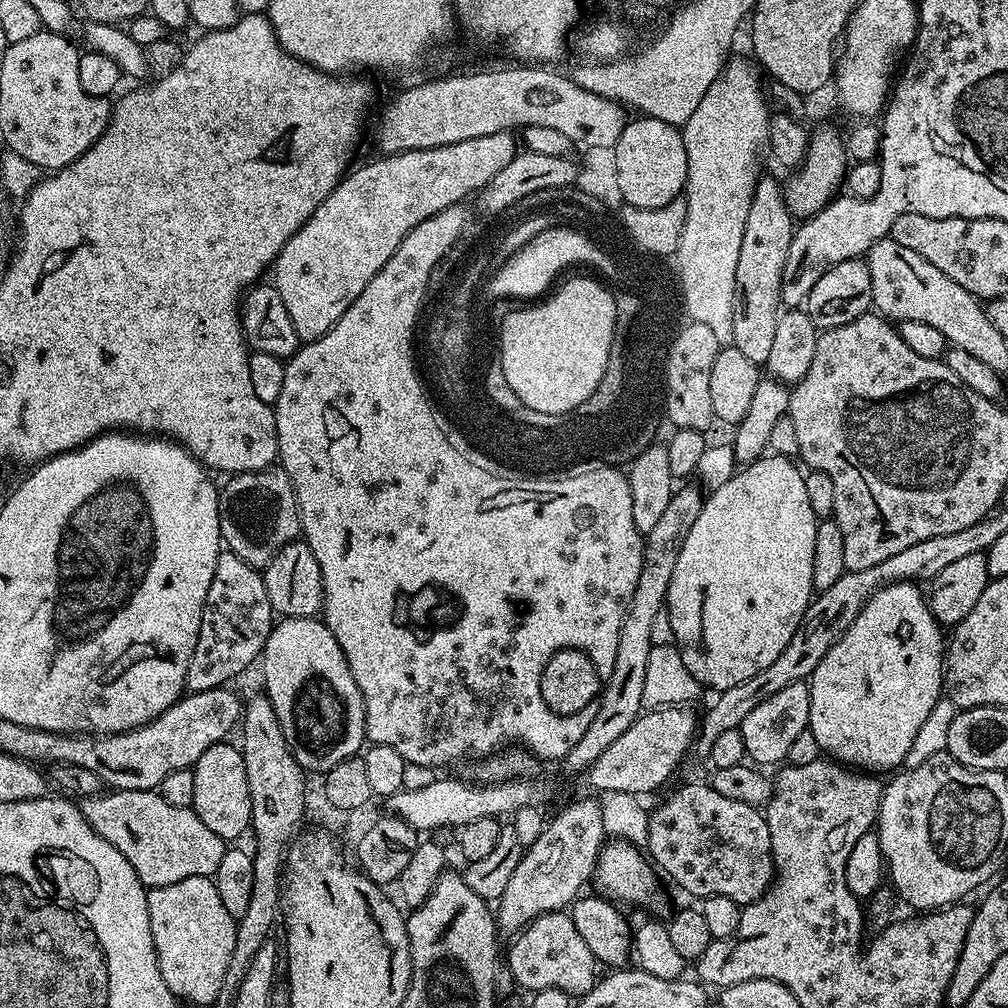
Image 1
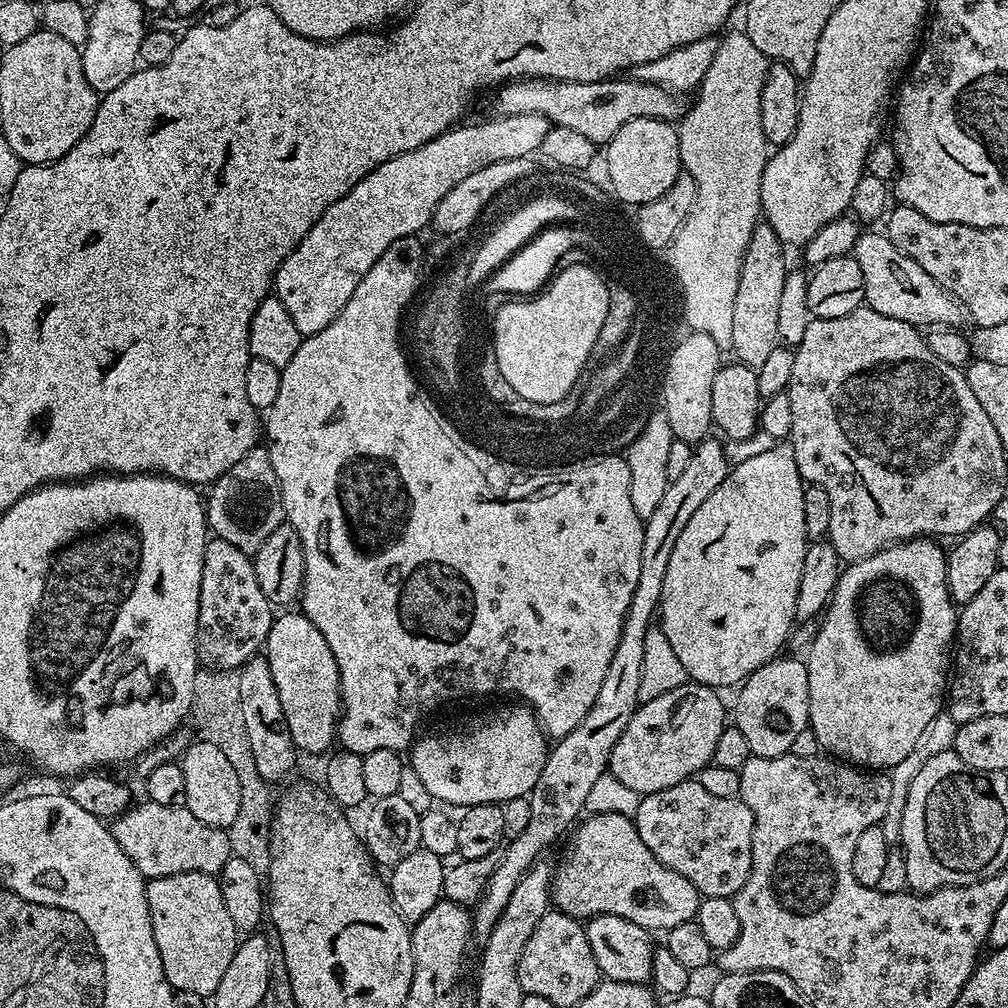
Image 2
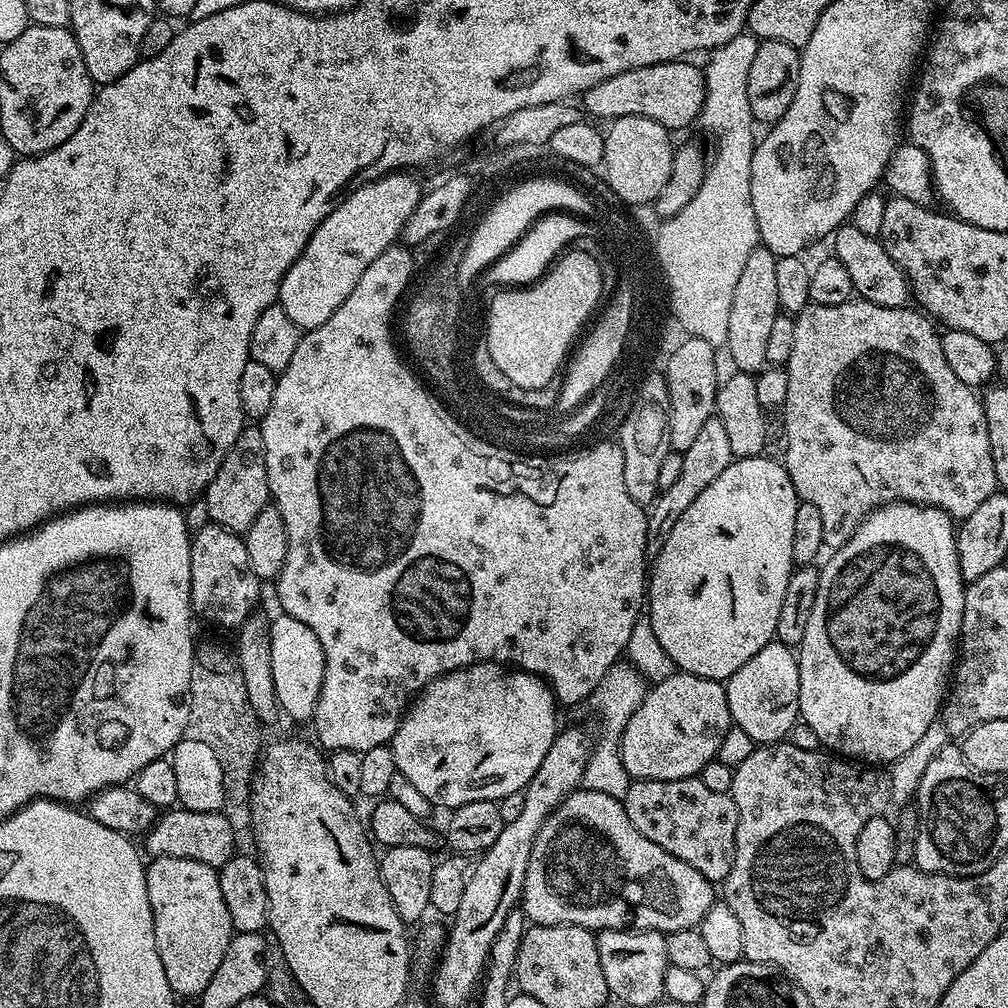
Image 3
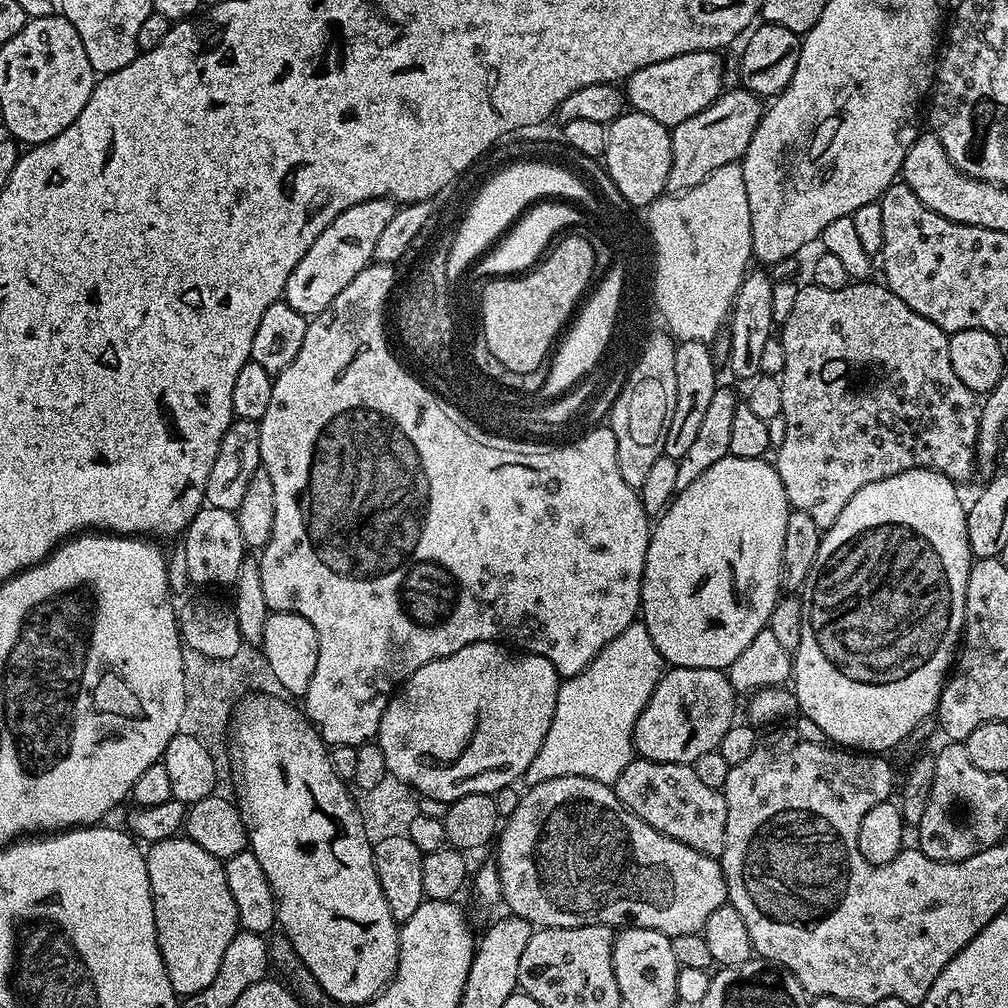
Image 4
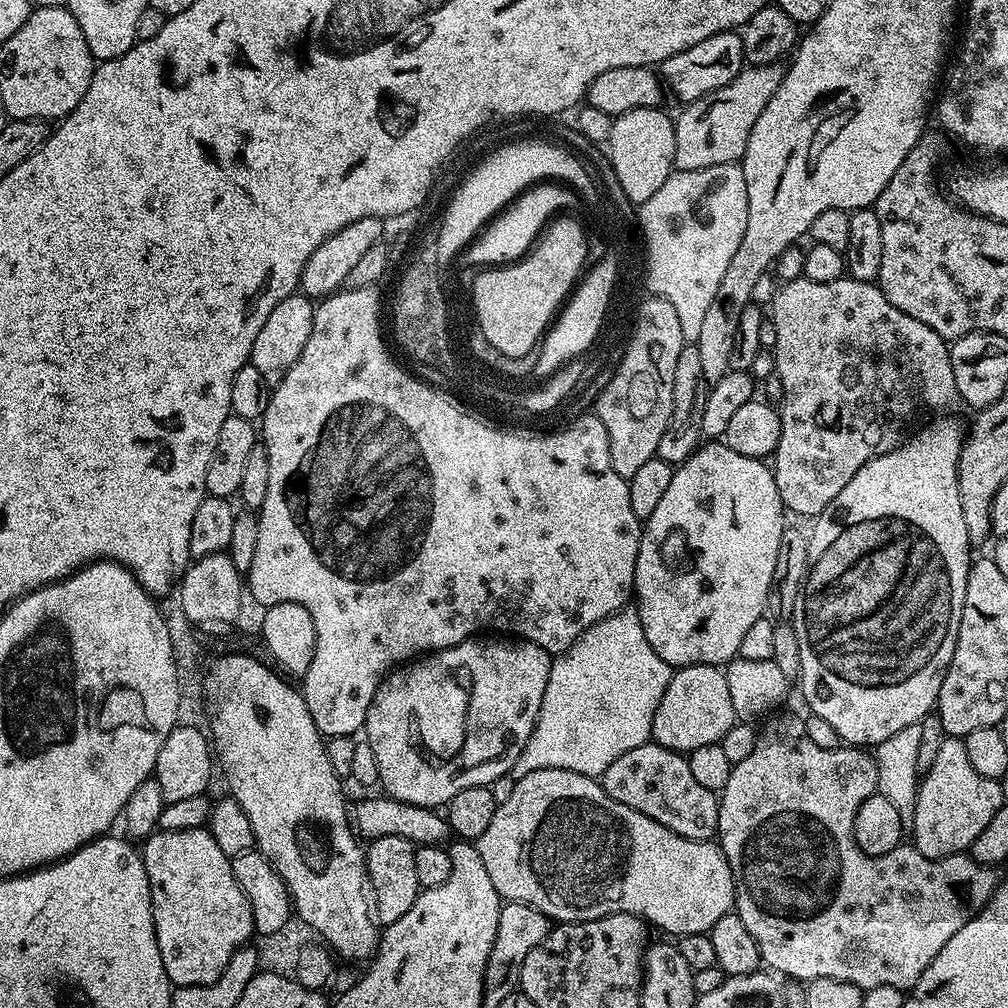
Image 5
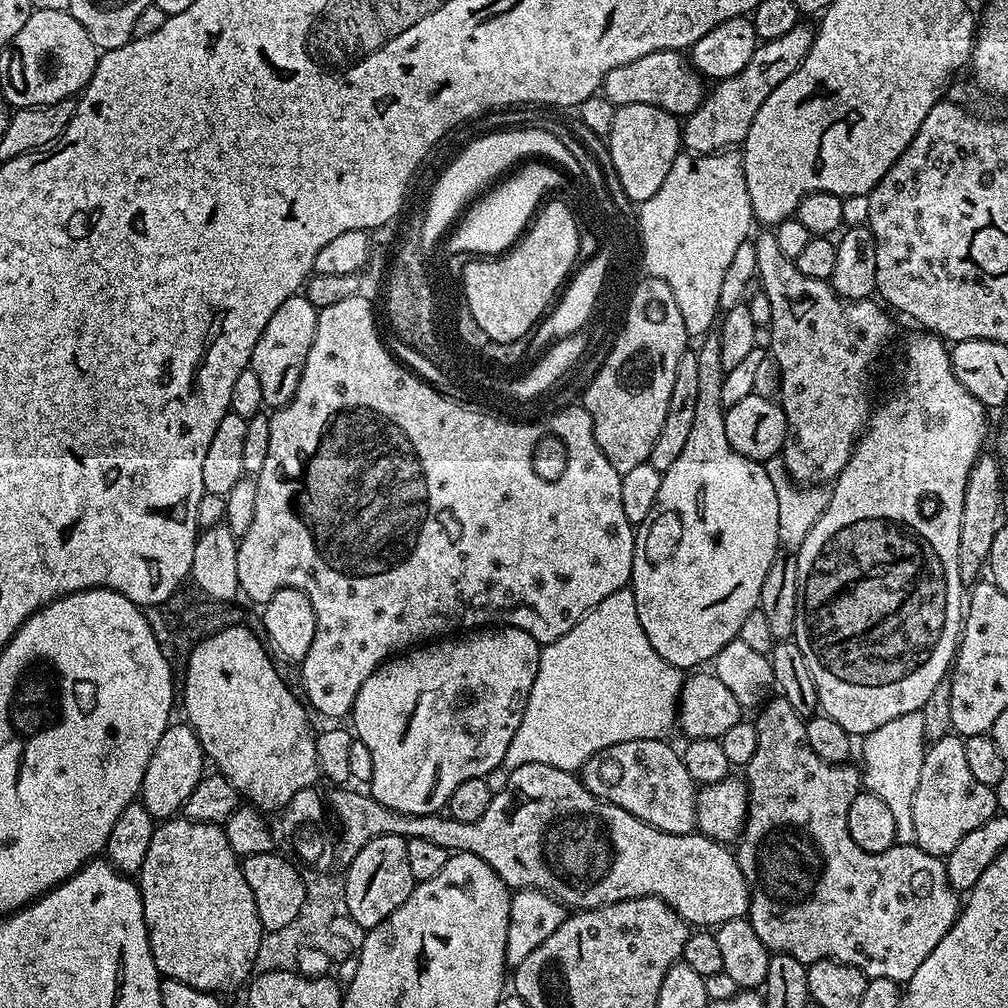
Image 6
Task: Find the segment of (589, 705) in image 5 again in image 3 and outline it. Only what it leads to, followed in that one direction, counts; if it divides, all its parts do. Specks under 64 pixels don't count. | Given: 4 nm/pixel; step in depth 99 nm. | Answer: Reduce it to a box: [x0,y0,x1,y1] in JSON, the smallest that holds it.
[584,662,649,801]

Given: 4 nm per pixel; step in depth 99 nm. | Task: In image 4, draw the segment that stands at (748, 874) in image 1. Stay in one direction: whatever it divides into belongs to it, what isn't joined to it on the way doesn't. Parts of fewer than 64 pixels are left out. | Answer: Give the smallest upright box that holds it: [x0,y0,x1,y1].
[614,758,726,858]

